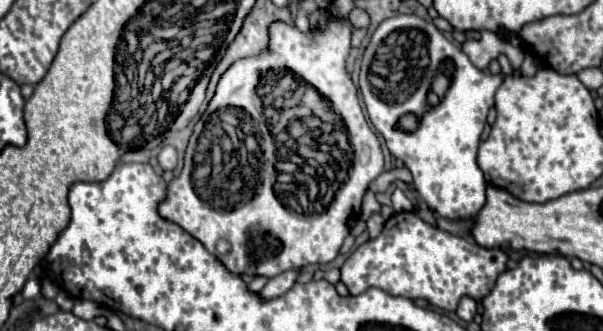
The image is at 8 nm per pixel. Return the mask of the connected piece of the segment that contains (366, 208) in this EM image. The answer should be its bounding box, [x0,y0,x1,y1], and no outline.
[361,190,381,220]

